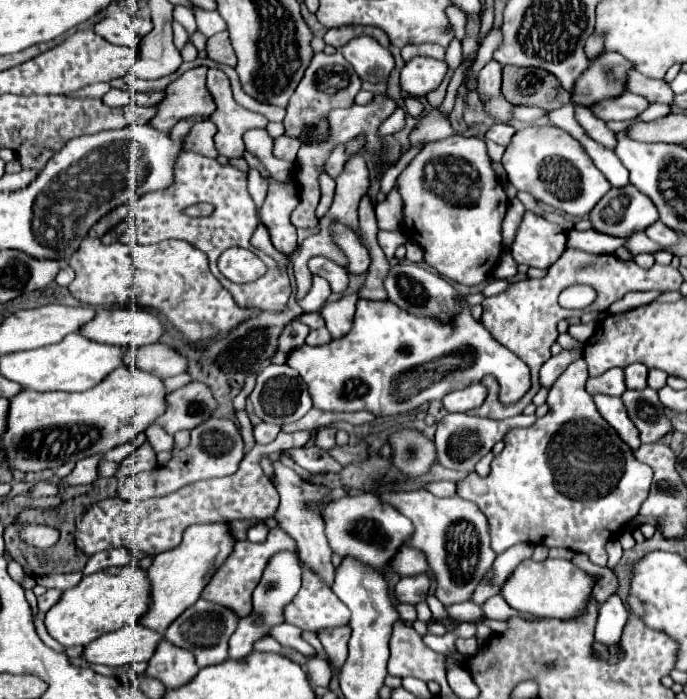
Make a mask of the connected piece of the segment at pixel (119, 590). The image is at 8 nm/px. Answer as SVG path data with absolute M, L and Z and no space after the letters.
M126 564L122 568L102 570L84 576L78 586L64 590L58 604L46 612L46 628L54 640L62 646L88 646L106 632L120 630L128 624L140 622L140 618L150 610L150 580L146 570L136 564Z

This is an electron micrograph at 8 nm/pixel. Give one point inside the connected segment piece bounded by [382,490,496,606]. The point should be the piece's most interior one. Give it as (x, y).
(453, 533)

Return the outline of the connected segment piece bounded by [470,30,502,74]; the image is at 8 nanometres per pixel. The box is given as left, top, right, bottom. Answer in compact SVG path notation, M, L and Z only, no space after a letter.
M490 30L490 34L484 38L480 50L478 50L478 56L474 60L474 68L470 70L470 74L478 74L482 70L482 66L492 58L494 50L500 46L500 40L502 40L502 34L500 30Z

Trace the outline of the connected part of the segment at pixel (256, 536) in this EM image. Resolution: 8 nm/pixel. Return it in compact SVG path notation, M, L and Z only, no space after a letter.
M258 524L258 526L252 526L250 530L248 530L248 540L250 542L264 542L266 540L266 536L268 536L268 526L266 524Z

